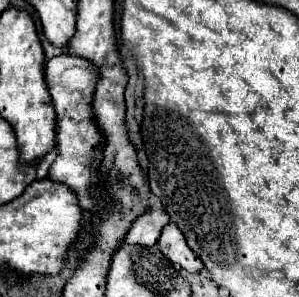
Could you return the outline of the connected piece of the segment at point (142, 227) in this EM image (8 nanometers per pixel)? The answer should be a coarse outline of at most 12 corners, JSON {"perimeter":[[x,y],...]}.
{"perimeter":[[148,209],[126,233],[126,243],[152,247],[170,223],[164,209]]}

